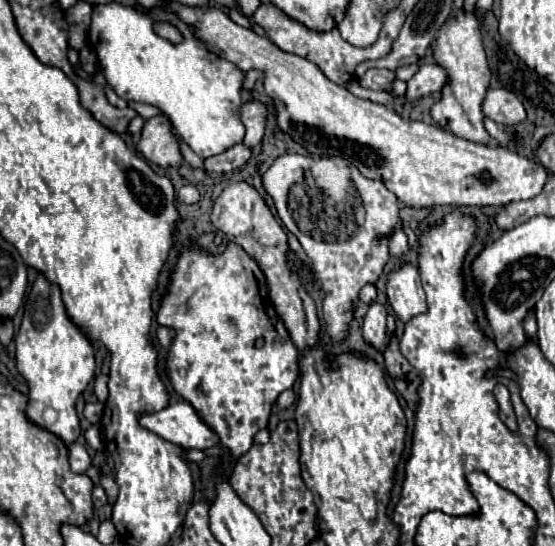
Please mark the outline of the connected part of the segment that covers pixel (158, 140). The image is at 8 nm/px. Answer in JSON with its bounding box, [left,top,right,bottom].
[137,114,183,168]

